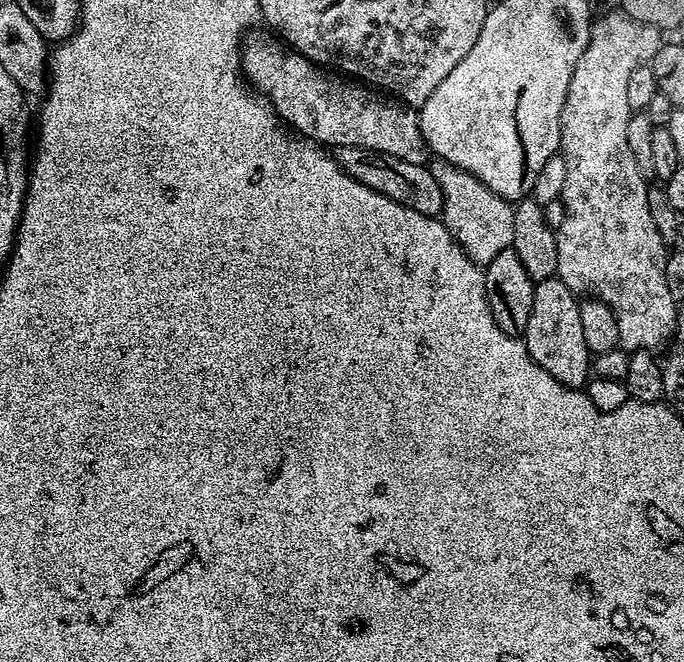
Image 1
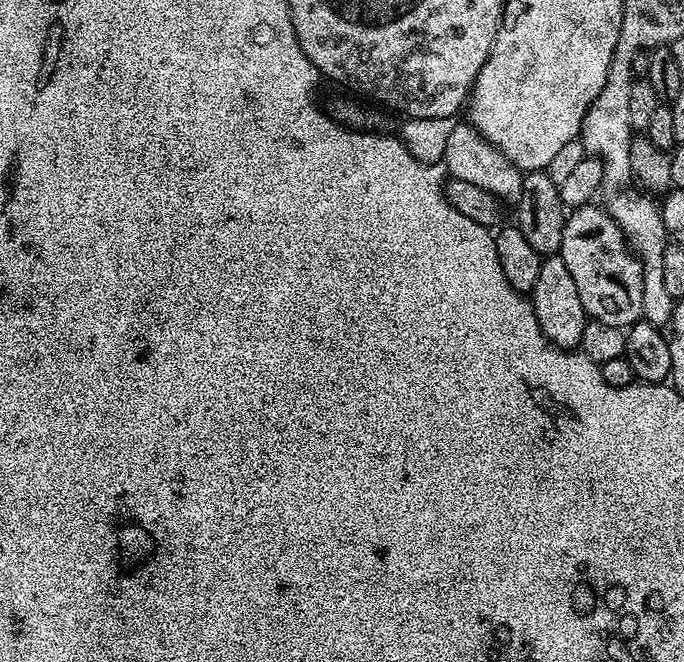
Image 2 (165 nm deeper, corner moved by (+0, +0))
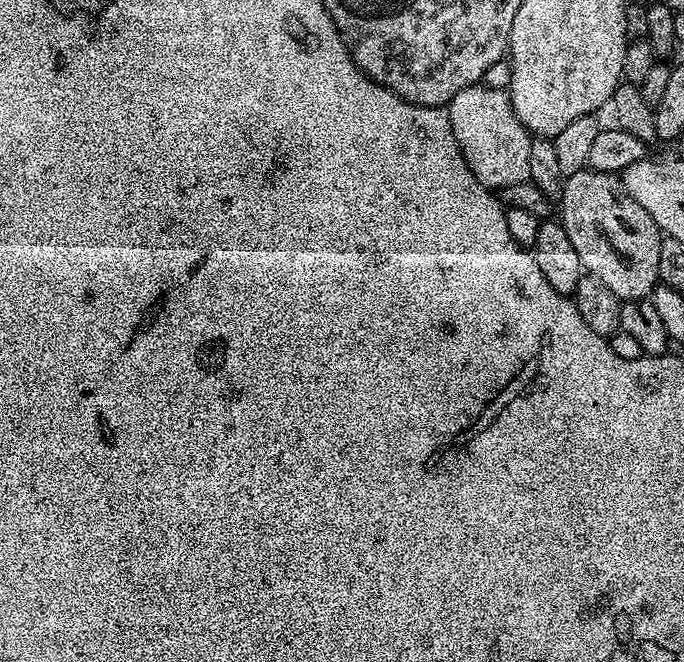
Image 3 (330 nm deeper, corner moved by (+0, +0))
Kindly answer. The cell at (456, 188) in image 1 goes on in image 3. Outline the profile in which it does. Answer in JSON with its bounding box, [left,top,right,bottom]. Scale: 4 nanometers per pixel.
[447,83,533,190]

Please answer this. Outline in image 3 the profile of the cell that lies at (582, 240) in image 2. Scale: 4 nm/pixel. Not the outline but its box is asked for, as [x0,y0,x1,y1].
[558,167,662,302]

